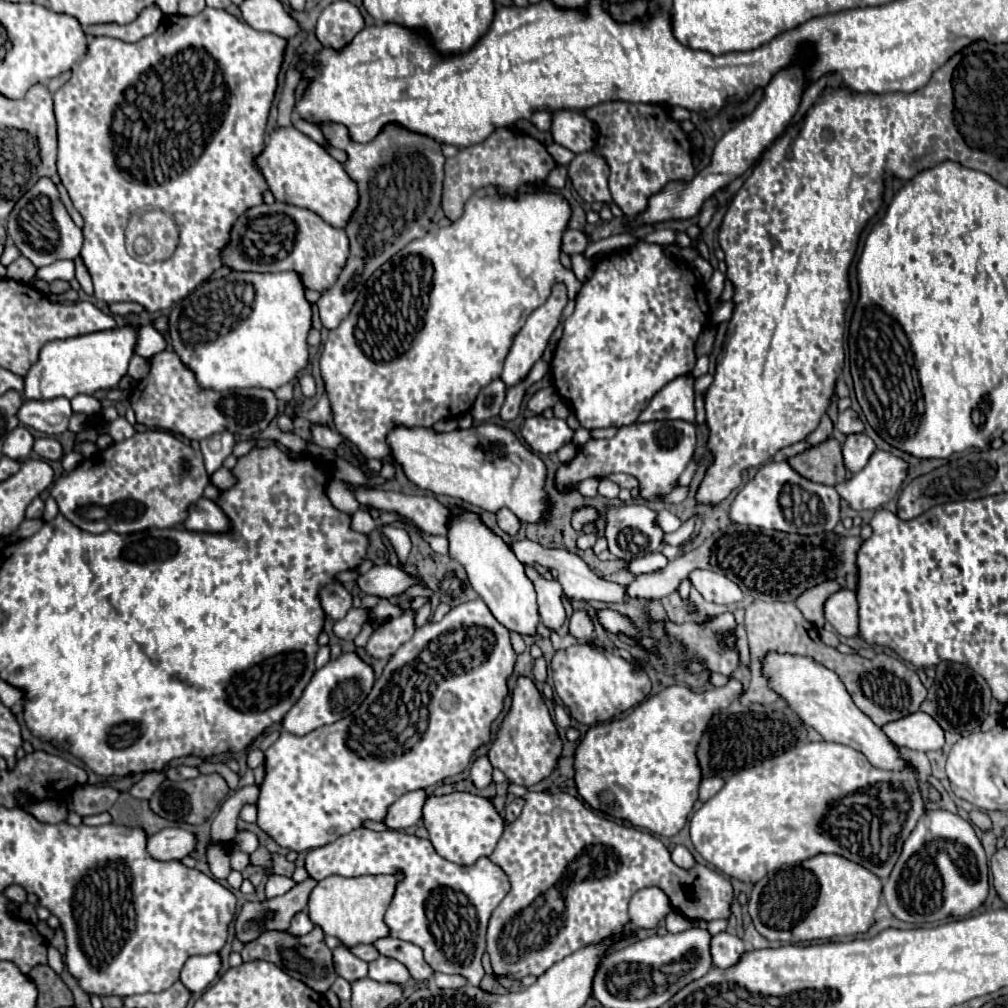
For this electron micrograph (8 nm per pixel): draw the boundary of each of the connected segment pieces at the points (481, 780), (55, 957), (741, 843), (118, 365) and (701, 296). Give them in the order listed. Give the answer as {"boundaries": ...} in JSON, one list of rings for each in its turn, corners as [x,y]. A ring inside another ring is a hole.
{"boundaries":[[[[487,757],[475,759],[475,763],[471,765],[471,779],[473,779],[475,787],[483,789],[483,787],[491,785],[491,771],[493,771],[493,767]]],[[[49,945],[49,967],[51,967],[57,975],[61,975],[61,971],[65,969],[65,963],[63,963],[61,953],[59,953],[55,947],[51,947],[51,945]]],[[[805,743],[783,755],[764,759],[753,767],[745,767],[727,779],[725,787],[707,799],[689,819],[689,833],[697,853],[713,863],[721,873],[743,883],[757,883],[769,871],[781,865],[793,865],[815,857],[817,853],[835,853],[853,863],[863,865],[885,881],[909,833],[925,813],[925,803],[919,793],[917,775],[913,771],[883,771],[875,769],[863,753],[839,743]]],[[[117,327],[111,331],[89,333],[83,337],[71,337],[63,341],[51,341],[39,351],[39,359],[31,365],[23,379],[23,399],[47,401],[55,397],[73,399],[79,393],[93,395],[101,389],[117,387],[119,379],[127,373],[129,359],[133,357],[133,347],[137,333],[133,327]]],[[[639,241],[637,245],[629,247],[629,249],[623,249],[619,253],[613,253],[613,255],[607,255],[603,257],[597,265],[595,265],[595,271],[593,271],[593,277],[587,279],[581,287],[581,291],[577,293],[577,299],[575,299],[575,311],[571,317],[567,317],[563,321],[563,337],[561,341],[557,343],[557,349],[555,349],[555,363],[551,361],[551,377],[553,377],[553,385],[557,389],[557,393],[565,399],[565,401],[571,401],[573,405],[573,411],[581,423],[581,427],[585,429],[601,429],[601,427],[623,427],[623,425],[631,425],[637,421],[639,413],[647,407],[647,403],[651,401],[651,397],[663,387],[667,385],[669,381],[673,381],[675,377],[679,375],[689,375],[695,367],[695,341],[699,337],[699,333],[705,329],[707,321],[709,321],[709,313],[711,313],[711,307],[709,303],[705,301],[705,289],[703,285],[697,281],[697,277],[693,275],[693,271],[689,267],[685,267],[683,263],[675,261],[675,259],[669,259],[665,253],[663,253],[663,247],[661,245],[651,245],[651,243],[645,243],[645,241]]]]}

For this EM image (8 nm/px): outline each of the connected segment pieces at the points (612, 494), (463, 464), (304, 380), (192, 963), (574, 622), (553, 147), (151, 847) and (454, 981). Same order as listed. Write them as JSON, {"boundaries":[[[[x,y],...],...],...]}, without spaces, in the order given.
{"boundaries":[[[[601,479],[599,481],[599,495],[607,497],[607,499],[615,499],[617,493],[619,493],[619,485],[617,483],[613,483],[609,479]]],[[[485,423],[471,429],[457,429],[451,433],[435,433],[433,429],[393,429],[387,435],[387,443],[391,445],[393,459],[399,463],[399,467],[405,471],[407,479],[413,481],[421,489],[429,489],[435,495],[449,495],[455,499],[461,499],[465,503],[477,505],[483,511],[495,513],[495,509],[507,507],[511,509],[521,523],[539,523],[541,513],[545,511],[543,503],[543,485],[547,477],[547,469],[543,461],[525,447],[509,429]]],[[[302,374],[299,379],[302,393],[306,398],[312,398],[316,394],[316,383],[312,375]]],[[[219,953],[193,955],[187,959],[181,971],[181,981],[191,993],[201,993],[211,985],[211,981],[215,981],[215,977],[219,975],[219,969],[221,969]]],[[[575,611],[569,619],[569,635],[575,639],[585,639],[593,633],[593,621],[585,611]]],[[[555,142],[547,145],[546,148],[548,153],[551,153],[551,155],[555,157],[555,161],[557,161],[559,165],[569,165],[569,161],[575,157],[575,153],[571,153],[570,150],[562,147]]],[[[161,829],[147,839],[147,855],[157,861],[183,859],[195,847],[195,837],[183,829]]],[[[435,973],[433,981],[441,989],[459,989],[459,987],[463,987],[467,983],[465,977],[461,977],[461,975],[447,975],[447,973]]]]}

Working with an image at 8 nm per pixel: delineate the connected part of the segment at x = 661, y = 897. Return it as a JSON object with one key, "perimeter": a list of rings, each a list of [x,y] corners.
{"perimeter":[[[641,889],[629,901],[629,919],[637,929],[655,929],[659,921],[673,911],[667,895],[661,889]]]}

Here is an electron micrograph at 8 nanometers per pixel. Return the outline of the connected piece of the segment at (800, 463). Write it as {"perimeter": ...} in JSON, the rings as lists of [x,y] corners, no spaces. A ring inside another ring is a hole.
{"perimeter":[[[827,439],[823,445],[815,445],[805,453],[791,457],[787,463],[801,477],[823,485],[837,485],[847,477],[841,445],[837,439]]]}

